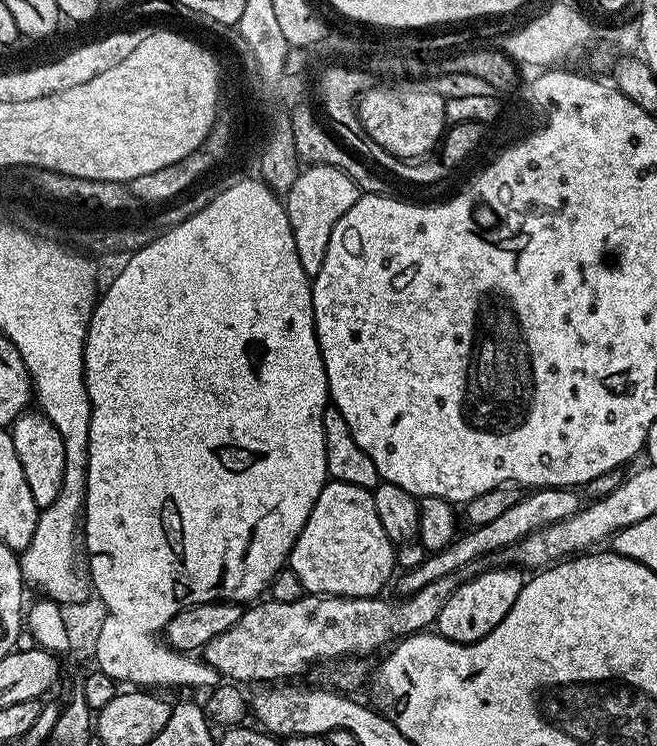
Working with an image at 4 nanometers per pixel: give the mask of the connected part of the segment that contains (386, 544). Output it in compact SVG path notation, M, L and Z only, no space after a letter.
M337 480L325 484L322 494L318 494L318 502L314 502L314 510L310 510L310 518L306 518L306 526L302 526L302 534L298 534L294 542L290 566L294 574L298 574L305 593L350 598L380 596L383 588L387 584L389 587L393 579L396 568L396 548L392 539L386 534L386 530L382 530L378 510L374 510L372 492L362 486L350 486L346 482Z

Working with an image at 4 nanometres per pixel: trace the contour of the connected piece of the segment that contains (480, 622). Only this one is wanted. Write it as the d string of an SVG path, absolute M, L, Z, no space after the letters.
M495 566L489 570L482 570L474 578L464 581L450 594L446 606L442 606L442 614L438 614L434 625L435 631L448 640L459 644L473 644L510 614L510 606L518 602L518 594L524 589L525 573L516 566Z

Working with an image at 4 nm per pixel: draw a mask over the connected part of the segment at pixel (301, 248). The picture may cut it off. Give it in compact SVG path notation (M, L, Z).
M321 164L305 167L294 186L290 186L286 193L286 207L290 230L294 234L294 250L298 250L298 262L302 262L302 270L306 270L309 278L316 277L318 270L322 270L322 262L326 262L326 246L330 246L330 234L334 234L338 218L354 206L361 194L360 187L346 178L342 170Z

